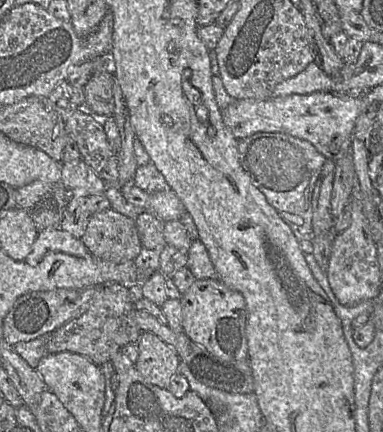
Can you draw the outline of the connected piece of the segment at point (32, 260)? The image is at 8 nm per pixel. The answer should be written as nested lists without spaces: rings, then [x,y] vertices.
[[[60,228],[39,232],[33,249],[25,261],[35,266],[48,252],[61,252],[79,258],[87,258],[91,255],[81,240]]]

